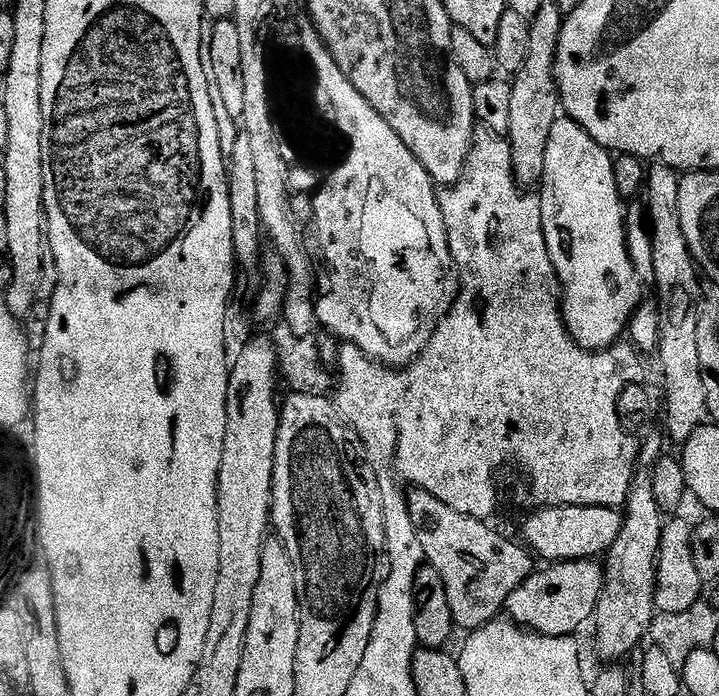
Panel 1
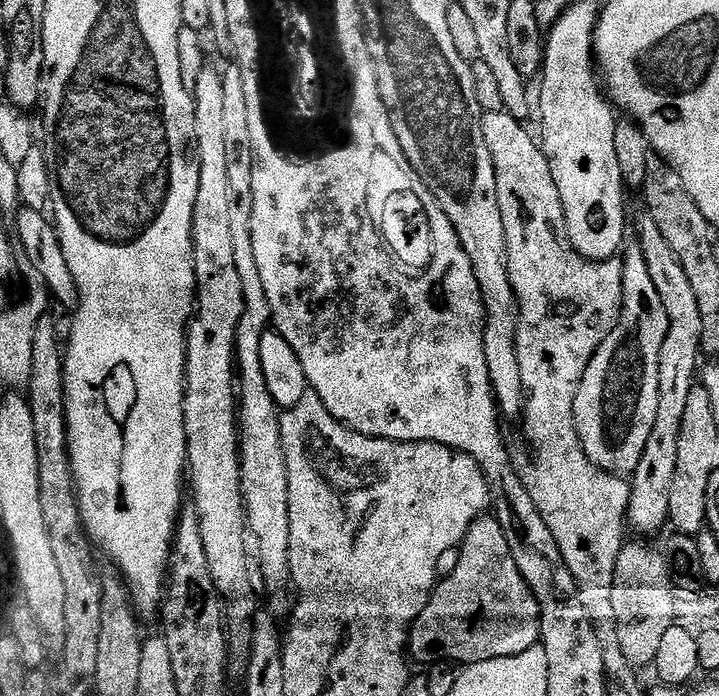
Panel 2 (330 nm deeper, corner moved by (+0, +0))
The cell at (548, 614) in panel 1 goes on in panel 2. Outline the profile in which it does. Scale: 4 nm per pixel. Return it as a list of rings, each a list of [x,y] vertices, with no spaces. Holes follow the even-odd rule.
[[[480,522],[473,523],[459,545],[458,566],[449,576],[443,577],[432,589],[431,596],[424,602],[424,607],[416,613],[416,619],[410,625],[407,647],[416,656],[427,652],[436,652],[441,648],[447,659],[452,662],[461,660],[461,665],[477,664],[499,656],[513,656],[533,648],[540,638],[540,611],[538,602],[512,557],[506,554],[503,535],[483,528]]]

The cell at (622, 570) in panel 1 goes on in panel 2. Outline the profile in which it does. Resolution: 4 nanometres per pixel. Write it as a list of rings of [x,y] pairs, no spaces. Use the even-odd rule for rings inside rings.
[[[647,214],[641,215],[640,220],[640,237],[638,237],[638,243],[640,248],[646,254],[646,266],[650,266],[650,282],[654,282],[654,290],[658,290],[658,298],[662,298],[662,306],[666,306],[666,318],[668,319],[668,329],[666,330],[666,338],[662,342],[660,347],[660,369],[658,370],[658,418],[654,418],[654,430],[650,430],[650,440],[646,442],[646,450],[642,450],[642,462],[638,462],[636,471],[631,473],[630,487],[632,493],[628,499],[628,515],[626,517],[627,523],[632,524],[640,532],[656,532],[663,524],[669,523],[668,519],[668,507],[670,506],[670,486],[672,485],[672,479],[674,478],[674,466],[678,462],[678,434],[680,433],[680,419],[682,413],[686,411],[686,398],[690,396],[690,390],[694,387],[695,378],[698,376],[698,368],[696,372],[696,355],[702,352],[702,341],[700,339],[700,331],[702,330],[702,318],[698,314],[698,298],[694,298],[694,289],[690,286],[689,279],[686,278],[686,270],[682,268],[682,262],[674,254],[674,250],[670,248],[670,242],[662,236],[662,230],[658,230],[658,226],[654,222],[654,218]]]

